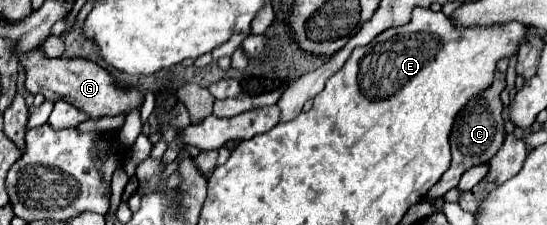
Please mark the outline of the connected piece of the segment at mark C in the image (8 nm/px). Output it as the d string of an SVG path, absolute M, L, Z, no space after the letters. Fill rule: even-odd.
M495 71L495 79L493 83L477 97L469 99L469 103L459 111L459 115L455 117L451 135L449 135L449 143L451 143L451 167L447 169L447 173L429 189L427 199L425 201L435 201L439 197L443 197L449 189L455 189L461 175L481 163L491 161L491 157L501 149L507 131L505 131L505 121L503 121L503 103L501 103L501 91L505 89L505 73Z

